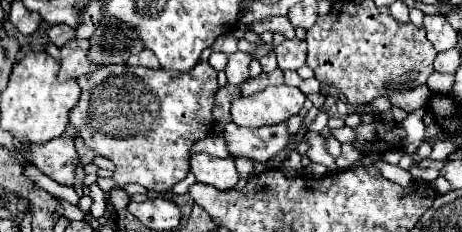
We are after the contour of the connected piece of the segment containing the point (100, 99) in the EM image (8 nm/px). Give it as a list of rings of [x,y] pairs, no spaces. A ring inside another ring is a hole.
[[[199,61],[189,73],[129,65],[101,65],[97,71],[81,75],[77,79],[81,97],[69,113],[69,123],[77,127],[77,135],[89,149],[113,161],[115,171],[111,175],[111,181],[117,189],[129,183],[139,183],[149,191],[163,193],[187,177],[189,153],[193,145],[199,139],[207,137],[207,133],[213,129],[211,111],[215,107],[215,93],[219,89],[215,79],[217,71],[207,61]]]

